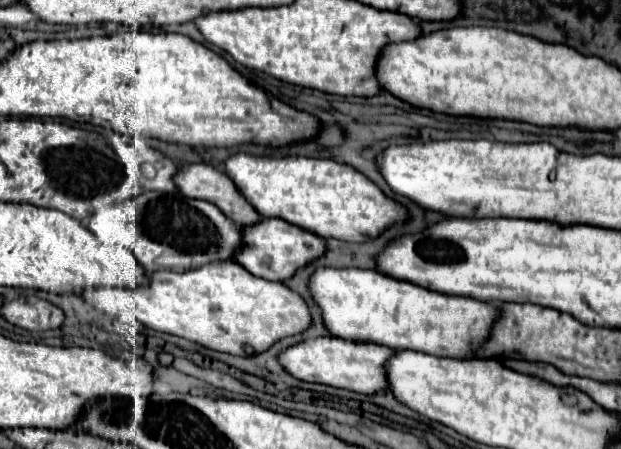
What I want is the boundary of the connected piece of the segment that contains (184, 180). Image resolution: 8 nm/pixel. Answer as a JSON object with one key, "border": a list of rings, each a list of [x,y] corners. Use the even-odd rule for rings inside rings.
{"border":[[[188,164],[184,166],[178,174],[176,174],[176,186],[184,196],[190,198],[200,198],[200,200],[208,200],[212,204],[216,204],[232,222],[236,222],[238,226],[252,226],[258,224],[262,220],[262,216],[254,210],[254,206],[250,206],[250,202],[242,196],[242,192],[236,188],[236,184],[232,182],[232,178],[228,178],[228,174],[224,174],[222,170],[208,166],[208,164]]]}

